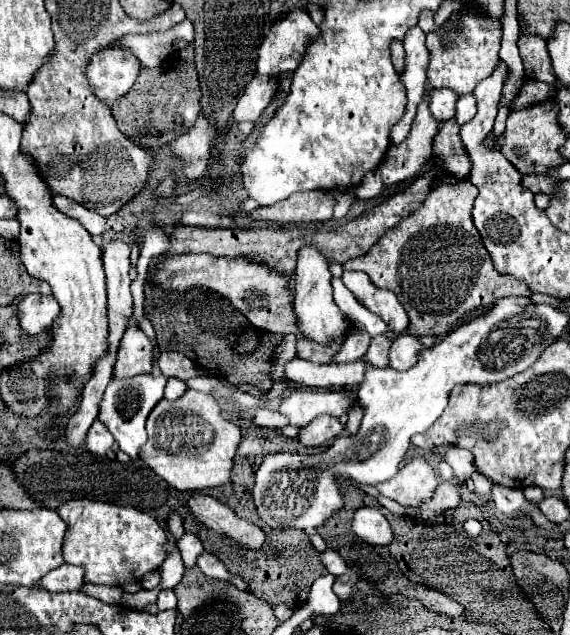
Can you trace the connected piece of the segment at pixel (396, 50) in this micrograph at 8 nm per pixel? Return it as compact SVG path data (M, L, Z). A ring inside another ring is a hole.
M391 41L391 55L393 55L393 63L395 63L395 69L401 73L403 71L403 59L405 59L405 51L403 51L403 41Z

